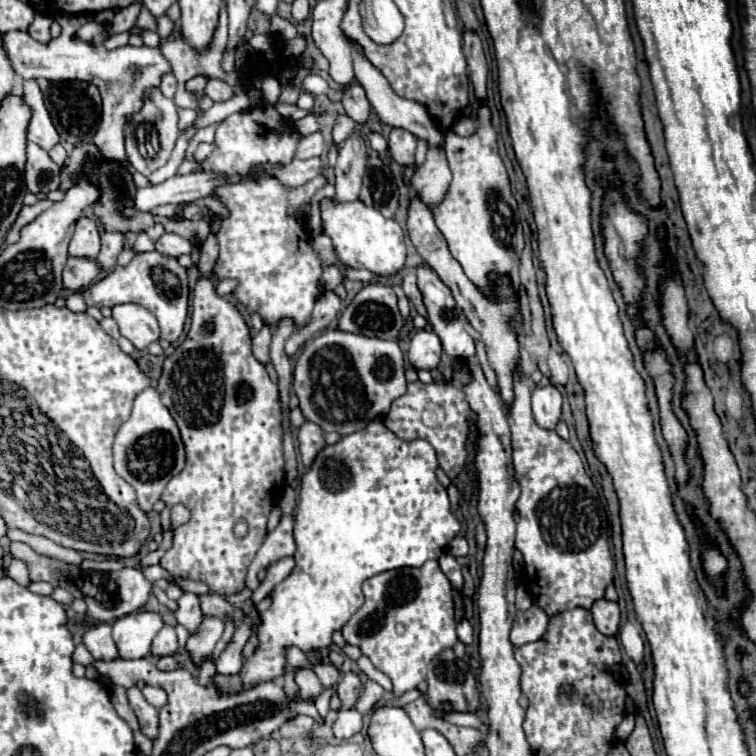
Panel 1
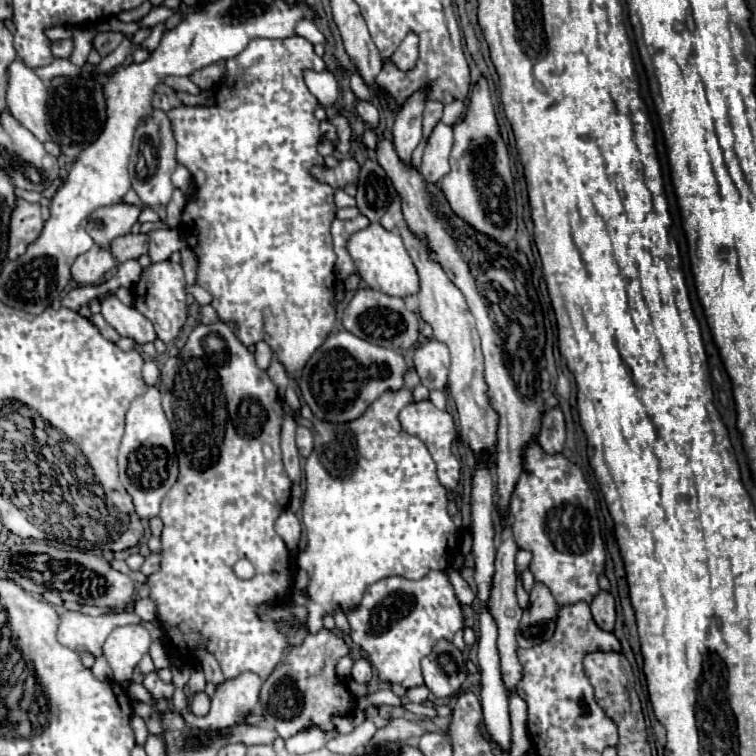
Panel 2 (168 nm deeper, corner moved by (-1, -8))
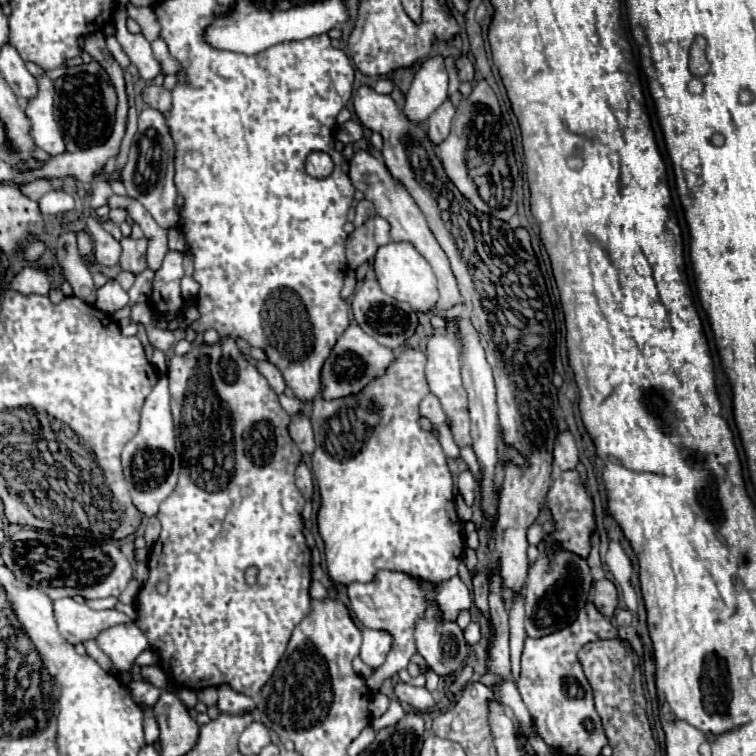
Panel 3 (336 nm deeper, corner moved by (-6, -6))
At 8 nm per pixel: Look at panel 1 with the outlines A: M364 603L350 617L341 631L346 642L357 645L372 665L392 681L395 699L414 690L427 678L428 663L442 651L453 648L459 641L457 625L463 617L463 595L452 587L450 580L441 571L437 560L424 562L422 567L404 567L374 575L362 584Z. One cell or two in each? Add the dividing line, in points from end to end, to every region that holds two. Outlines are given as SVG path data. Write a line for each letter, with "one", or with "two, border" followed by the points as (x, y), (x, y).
A: one

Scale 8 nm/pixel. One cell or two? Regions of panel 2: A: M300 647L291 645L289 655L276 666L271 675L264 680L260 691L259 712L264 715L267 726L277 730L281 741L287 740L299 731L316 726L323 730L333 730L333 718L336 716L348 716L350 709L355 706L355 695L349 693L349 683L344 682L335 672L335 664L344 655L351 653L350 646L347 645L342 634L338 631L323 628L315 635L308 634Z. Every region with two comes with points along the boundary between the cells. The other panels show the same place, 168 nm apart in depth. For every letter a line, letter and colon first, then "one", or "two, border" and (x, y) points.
A: one

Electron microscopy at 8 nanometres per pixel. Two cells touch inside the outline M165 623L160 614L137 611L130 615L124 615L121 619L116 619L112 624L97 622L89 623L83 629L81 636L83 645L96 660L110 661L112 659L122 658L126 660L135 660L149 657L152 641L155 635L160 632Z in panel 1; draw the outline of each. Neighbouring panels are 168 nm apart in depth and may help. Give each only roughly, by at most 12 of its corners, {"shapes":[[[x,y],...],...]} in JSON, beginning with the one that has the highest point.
{"shapes":[[[143,610],[113,621],[119,658],[149,657],[164,625]],[[89,623],[81,636],[96,660],[119,658],[108,623]]]}

